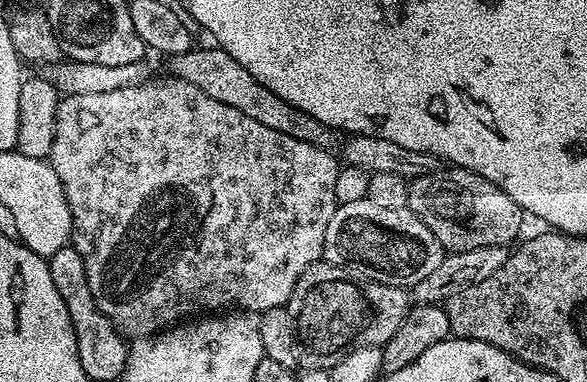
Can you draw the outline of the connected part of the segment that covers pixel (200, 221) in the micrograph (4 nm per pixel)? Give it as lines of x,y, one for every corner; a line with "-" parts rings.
177,78
170,80
151,79
149,82
124,86
118,90
104,90
103,92
89,92
88,94
66,94
58,101
56,110
56,138
52,142
52,150
49,154
49,162
52,170
56,170
56,178
64,186
64,198
68,198
68,210
74,219
74,234
72,246
84,258
84,274
88,274
88,287
92,289
92,298
96,298
96,306
104,310
104,314
118,327
119,332
127,338
137,338
139,336
152,336
156,332
163,331
187,318
197,317
199,314
214,314
219,310
241,310
261,314
289,305
290,295
306,268
322,260
324,250
324,230
328,230
328,221
332,219
334,209
338,207
338,199
334,190
336,188
336,174
340,167
330,157
331,153
325,148
317,148
308,142
300,142
300,138
288,138
288,134
280,134
280,130
268,130
264,122
256,122
256,118
248,118
248,114
240,114
240,110
232,110
232,106
224,106
224,102
216,102
216,98
208,98
204,90
192,86
192,82
184,82

